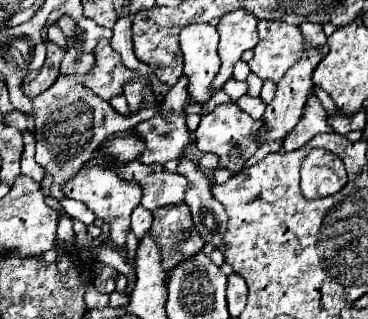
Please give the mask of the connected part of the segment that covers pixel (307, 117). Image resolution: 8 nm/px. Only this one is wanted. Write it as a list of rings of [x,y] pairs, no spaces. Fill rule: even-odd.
[[[310,93],[298,125],[284,139],[284,149],[294,151],[294,149],[302,147],[306,141],[310,141],[318,133],[332,133],[332,127],[328,125],[328,115],[320,107],[320,101],[316,99],[314,93]]]

